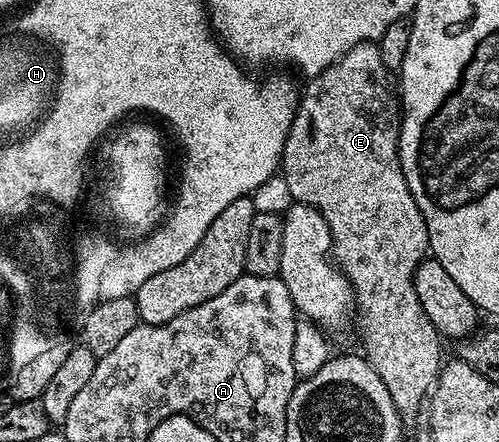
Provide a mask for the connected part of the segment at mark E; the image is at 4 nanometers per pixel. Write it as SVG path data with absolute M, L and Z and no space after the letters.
M371 42L354 45L352 49L346 50L332 65L326 66L317 76L311 77L307 81L308 85L302 88L299 93L296 117L290 126L288 137L284 143L282 179L286 182L286 186L290 186L290 194L295 203L310 206L314 210L318 210L318 214L322 214L322 218L326 218L326 226L330 230L330 238L332 239L331 255L334 257L336 267L344 273L344 277L348 279L348 285L353 290L354 308L358 316L360 312L360 332L364 335L365 350L363 349L363 351L366 353L366 359L378 374L378 378L382 378L386 390L390 390L390 398L398 410L401 421L409 422L408 420L414 419L419 414L420 403L423 400L425 403L426 397L433 389L442 370L442 359L440 360L442 337L440 331L434 326L434 322L430 322L430 318L426 318L426 314L422 310L422 302L418 302L418 290L414 290L414 282L412 281L420 264L430 252L428 231L426 230L426 222L422 218L422 210L418 210L418 202L414 202L414 194L410 194L406 174L402 174L402 166L400 165L402 104L398 99L393 77L391 80L388 76L391 76L390 69L386 66L386 62L382 62L380 45Z

